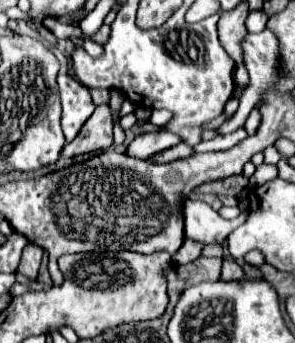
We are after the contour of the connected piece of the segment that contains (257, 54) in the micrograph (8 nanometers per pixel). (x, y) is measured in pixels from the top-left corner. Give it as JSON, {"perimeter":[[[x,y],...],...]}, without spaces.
{"perimeter":[[[265,29],[259,35],[247,35],[241,43],[243,47],[243,63],[245,69],[249,73],[249,89],[243,93],[241,103],[239,103],[239,111],[235,113],[235,117],[231,117],[231,121],[227,121],[223,127],[219,127],[219,135],[227,135],[233,133],[237,127],[241,127],[249,115],[249,111],[255,107],[255,103],[259,101],[259,97],[263,95],[263,91],[267,87],[271,87],[277,77],[279,77],[279,41],[275,41],[277,37]]]}

